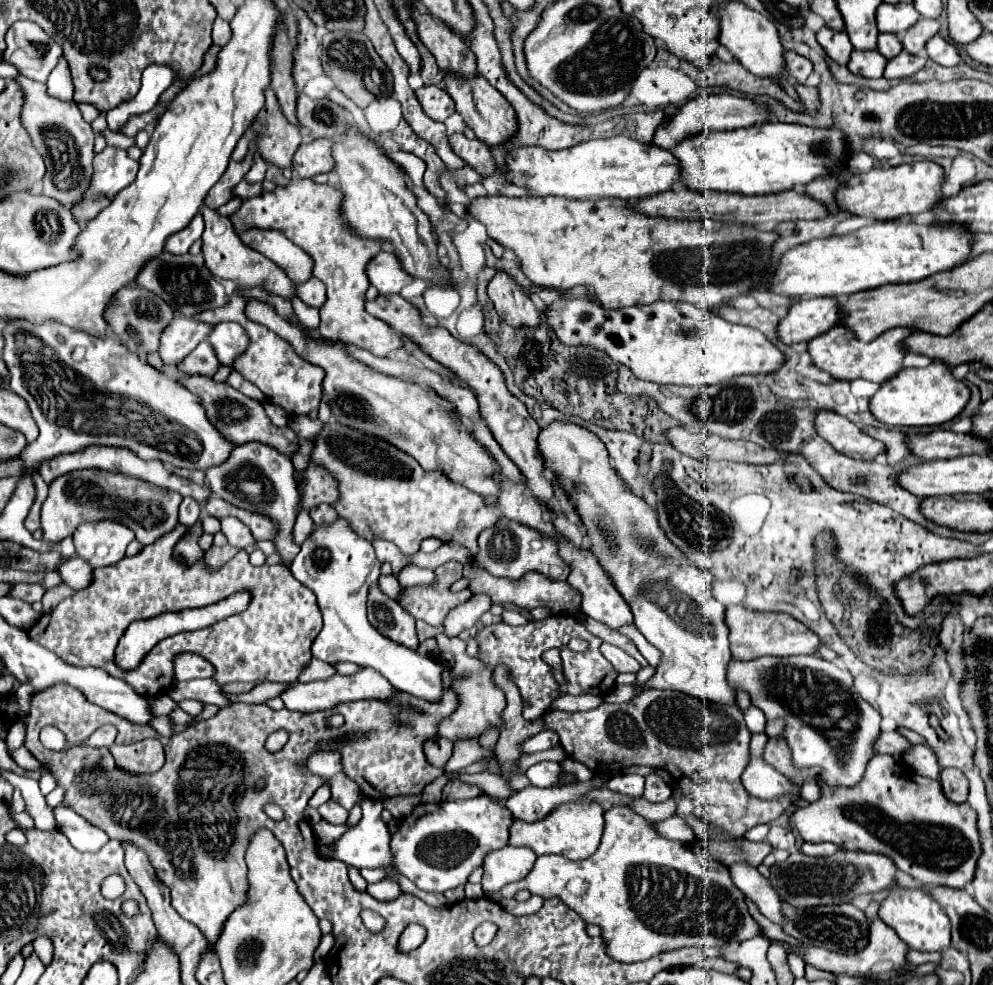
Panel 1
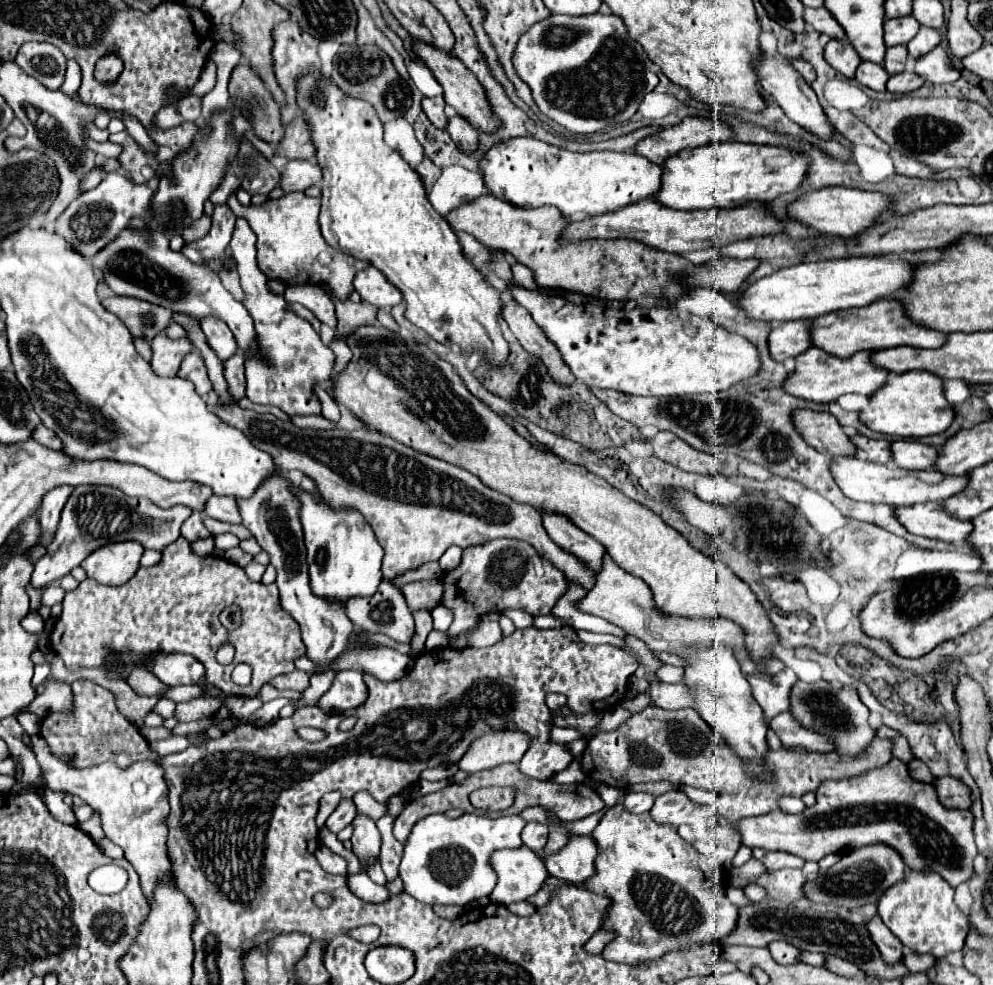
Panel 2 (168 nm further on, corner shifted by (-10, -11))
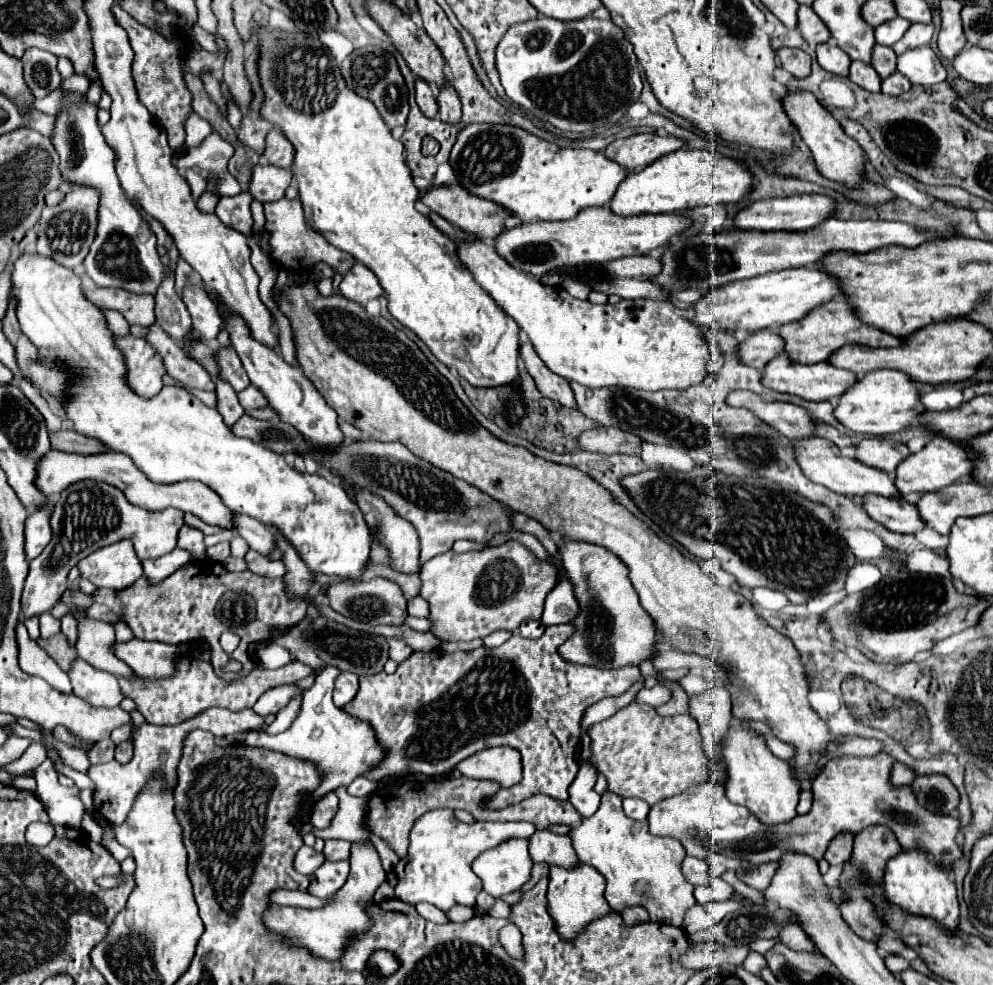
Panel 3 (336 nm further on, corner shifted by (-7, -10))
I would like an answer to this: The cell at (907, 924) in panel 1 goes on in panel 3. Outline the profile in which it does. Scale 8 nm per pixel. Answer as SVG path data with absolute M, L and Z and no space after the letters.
M903 850L897 854L897 858L891 858L887 862L883 892L889 904L899 906L909 914L933 918L951 932L955 932L959 926L959 900L955 884L951 882L949 872L931 862L923 850L911 850L911 852Z

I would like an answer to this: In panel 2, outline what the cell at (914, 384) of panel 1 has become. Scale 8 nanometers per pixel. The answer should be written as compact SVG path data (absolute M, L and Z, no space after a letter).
M908 371L890 375L882 389L870 395L870 403L860 411L860 421L878 433L898 437L924 437L936 435L950 427L954 409L944 399L942 379L926 371Z

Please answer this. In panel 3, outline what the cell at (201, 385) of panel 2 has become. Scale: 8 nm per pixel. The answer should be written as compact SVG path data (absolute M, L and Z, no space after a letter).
M153 324L149 328L147 342L151 342L151 346L155 346L155 350L159 350L159 354L163 356L167 374L173 380L181 382L187 388L199 388L199 390L215 388L209 374L199 364L195 364L191 358L187 358L185 350L181 350L181 346L167 332L163 332L157 324Z

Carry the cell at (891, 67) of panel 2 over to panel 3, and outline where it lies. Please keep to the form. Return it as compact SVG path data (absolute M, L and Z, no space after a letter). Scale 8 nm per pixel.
M875 46L871 66L877 70L877 74L881 78L891 76L893 72L897 72L897 54L895 54L895 50L887 48L887 46Z

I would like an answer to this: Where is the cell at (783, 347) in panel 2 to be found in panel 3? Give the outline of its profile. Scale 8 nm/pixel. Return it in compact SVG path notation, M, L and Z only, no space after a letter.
M757 330L749 340L739 346L739 358L747 366L763 370L775 356L785 352L785 342L775 330Z

